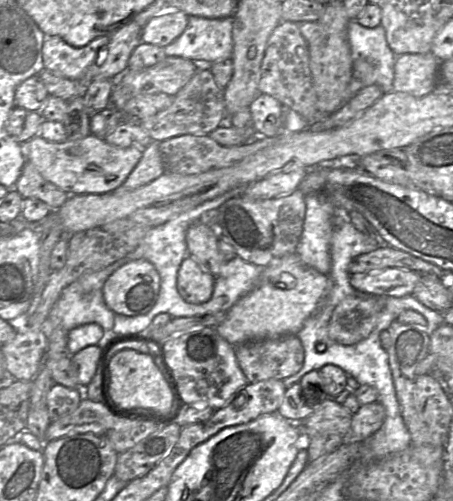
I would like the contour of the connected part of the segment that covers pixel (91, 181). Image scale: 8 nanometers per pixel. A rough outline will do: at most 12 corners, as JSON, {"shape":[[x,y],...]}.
{"shape":[[91,133],[36,135],[26,161],[69,196],[123,184],[143,154]]}

